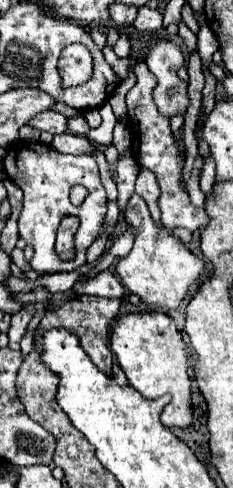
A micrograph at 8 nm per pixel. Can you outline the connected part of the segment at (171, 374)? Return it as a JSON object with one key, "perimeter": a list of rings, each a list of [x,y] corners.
{"perimeter":[[[136,313],[136,315],[126,315],[120,321],[114,323],[112,327],[112,335],[110,335],[110,347],[122,367],[122,371],[126,373],[130,385],[146,399],[160,399],[164,395],[170,395],[170,403],[164,407],[162,411],[162,423],[166,427],[180,427],[186,429],[192,425],[192,379],[188,375],[188,371],[192,369],[192,353],[186,347],[186,343],[182,341],[182,335],[178,333],[174,321],[164,315],[164,313]]]}

